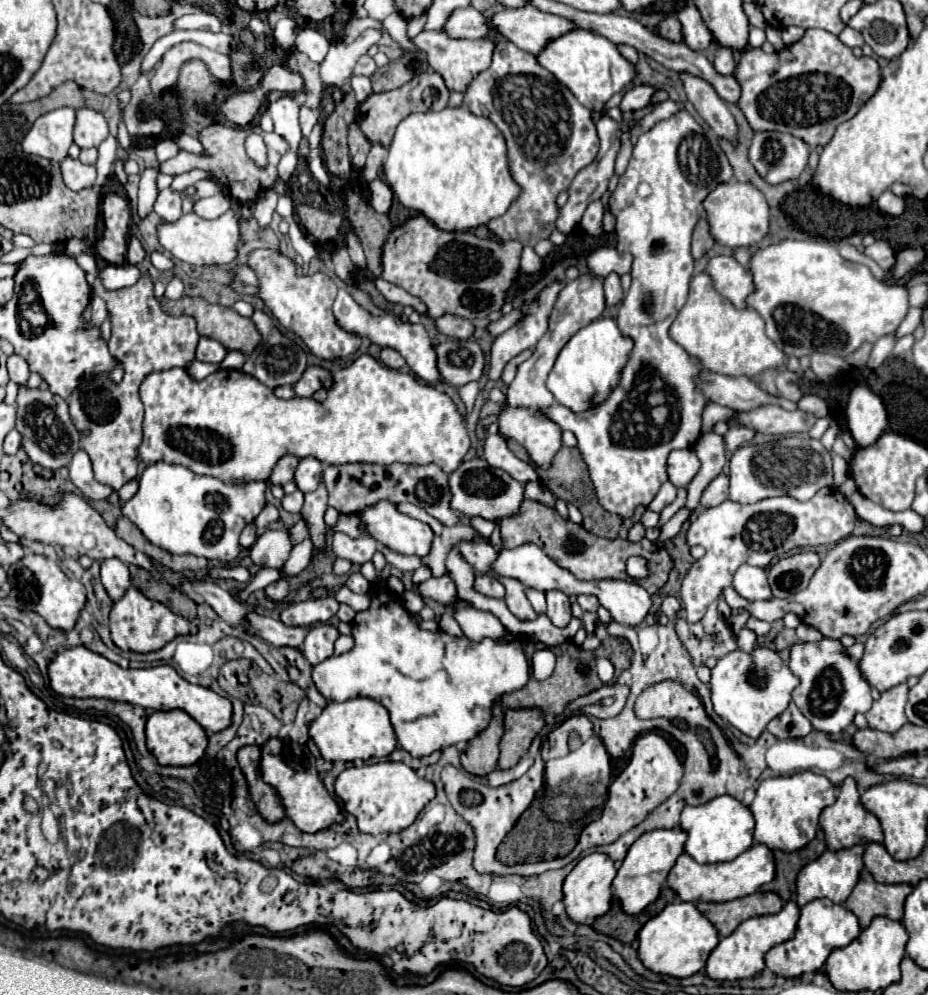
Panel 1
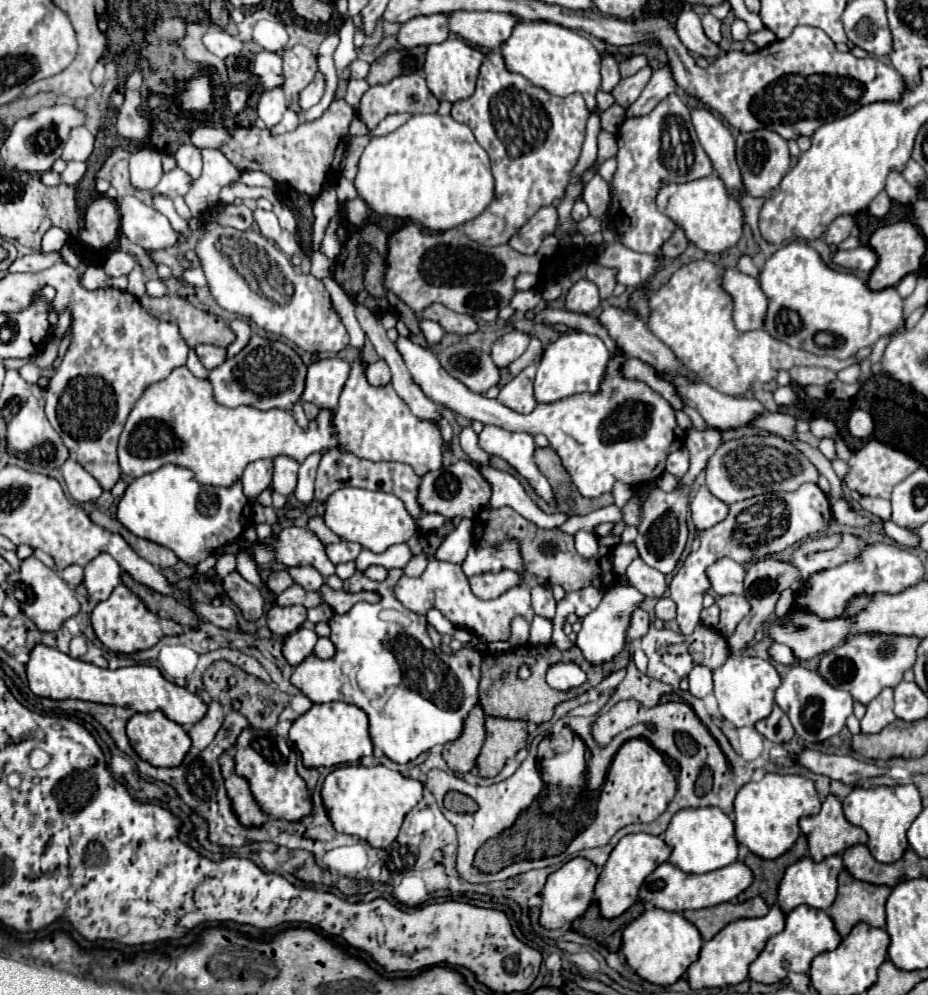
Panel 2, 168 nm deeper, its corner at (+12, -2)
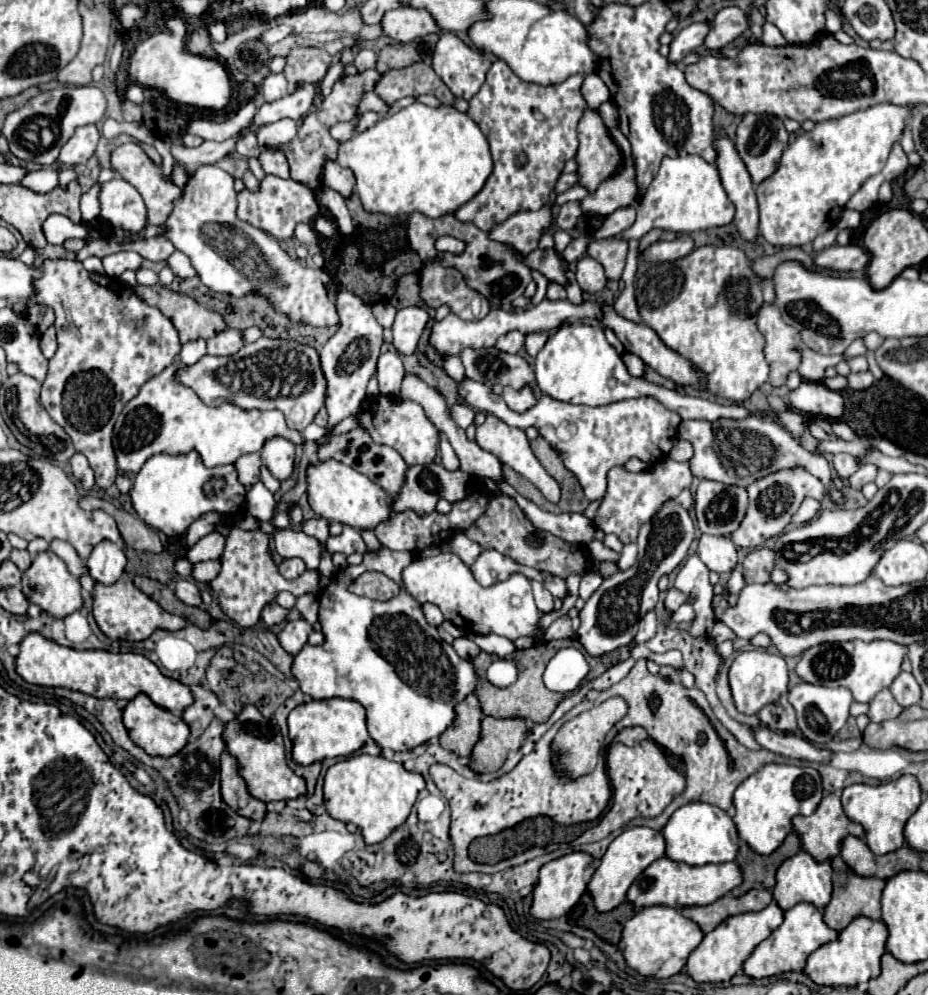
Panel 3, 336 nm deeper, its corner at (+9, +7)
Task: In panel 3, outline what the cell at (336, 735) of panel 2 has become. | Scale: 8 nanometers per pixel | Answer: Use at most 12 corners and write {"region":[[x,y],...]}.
{"region":[[355,700],[291,710],[291,760],[349,756],[369,738]]}

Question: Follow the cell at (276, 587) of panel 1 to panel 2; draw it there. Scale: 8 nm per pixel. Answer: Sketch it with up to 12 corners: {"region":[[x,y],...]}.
{"region":[[274,571],[266,579],[266,587],[280,595],[292,585],[286,571]]}

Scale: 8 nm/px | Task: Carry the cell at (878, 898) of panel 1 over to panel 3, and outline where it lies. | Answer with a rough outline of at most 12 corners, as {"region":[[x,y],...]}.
{"region":[[831,860],[833,898],[823,922],[841,932],[853,918],[881,920],[885,880]]}

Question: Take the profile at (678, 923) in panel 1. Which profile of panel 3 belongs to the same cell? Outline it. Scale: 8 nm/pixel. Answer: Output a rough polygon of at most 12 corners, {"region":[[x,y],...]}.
{"region":[[649,906],[623,926],[627,966],[681,972],[703,940],[677,908]]}

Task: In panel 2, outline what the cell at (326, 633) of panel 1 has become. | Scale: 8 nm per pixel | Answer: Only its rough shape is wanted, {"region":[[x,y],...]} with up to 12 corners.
{"region":[[300,627],[286,637],[282,653],[290,665],[312,655],[318,635]]}

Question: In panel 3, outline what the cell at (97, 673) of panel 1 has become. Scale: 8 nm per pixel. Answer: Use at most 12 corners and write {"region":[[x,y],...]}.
{"region":[[27,634],[17,674],[95,698],[147,694],[183,712],[191,690],[143,654],[73,650]]}

